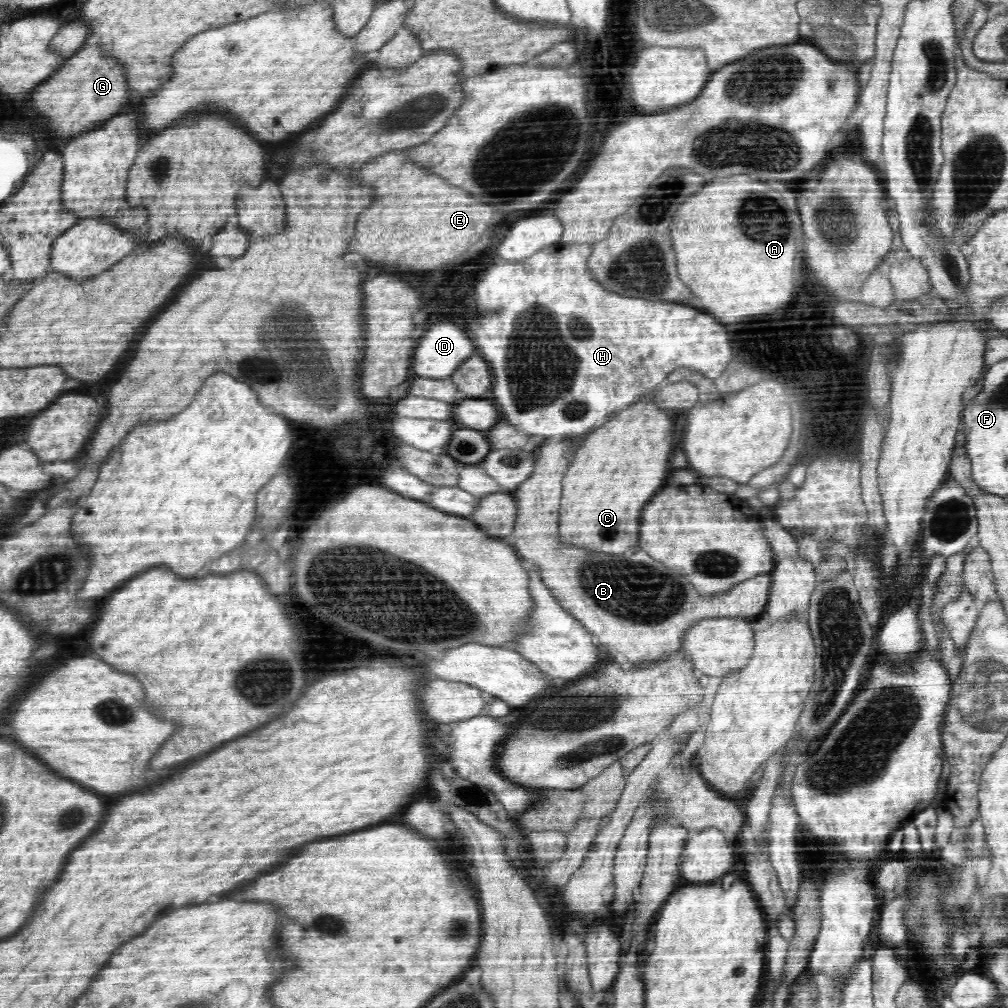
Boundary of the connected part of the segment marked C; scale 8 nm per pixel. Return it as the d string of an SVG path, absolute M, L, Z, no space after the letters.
M640 398L636 404L615 412L602 426L589 433L577 450L578 454L561 482L564 494L559 510L560 540L568 540L569 545L580 548L622 554L626 548L638 544L636 524L640 524L640 512L656 490L660 490L660 482L668 476L668 462L674 450L672 410L660 410L658 400Z

